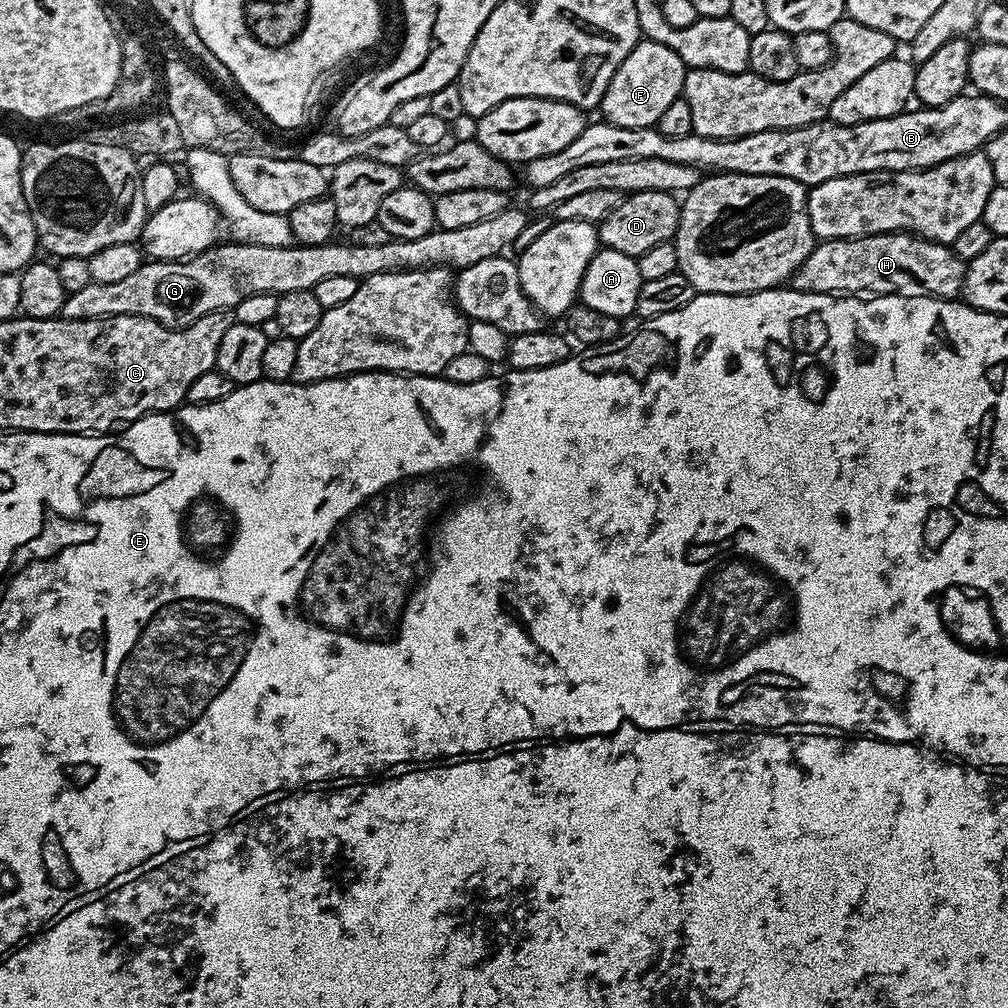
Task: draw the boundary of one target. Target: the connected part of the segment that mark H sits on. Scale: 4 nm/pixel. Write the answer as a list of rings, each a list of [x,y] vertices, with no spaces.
[[[887,232],[859,236],[849,240],[822,240],[802,262],[790,281],[798,292],[827,292],[829,294],[875,294],[878,296],[937,296],[951,300],[961,295],[964,287],[966,262],[952,252],[951,247],[936,240],[924,240],[911,232]]]

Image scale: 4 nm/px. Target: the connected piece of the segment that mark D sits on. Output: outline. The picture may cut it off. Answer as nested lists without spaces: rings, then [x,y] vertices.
[[[650,190],[625,195],[614,210],[599,221],[600,243],[610,250],[618,250],[618,254],[638,258],[653,246],[667,244],[675,237],[680,221],[680,206],[681,201],[671,192]]]

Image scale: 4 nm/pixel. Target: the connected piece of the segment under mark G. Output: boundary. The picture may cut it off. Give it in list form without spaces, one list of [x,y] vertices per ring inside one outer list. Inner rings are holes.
[[[509,206],[503,208],[494,218],[486,218],[482,222],[474,222],[474,226],[462,226],[462,230],[446,230],[436,228],[422,234],[422,238],[413,240],[394,240],[389,238],[382,246],[358,246],[351,242],[336,244],[329,242],[320,245],[304,245],[293,243],[291,246],[258,246],[257,244],[241,244],[239,242],[217,243],[205,252],[195,253],[182,260],[153,260],[141,263],[134,274],[128,275],[119,282],[98,282],[85,286],[82,290],[74,290],[64,297],[64,304],[60,307],[60,316],[66,320],[105,320],[108,316],[141,316],[157,320],[167,328],[189,328],[198,318],[211,312],[234,310],[238,302],[250,298],[254,294],[267,292],[279,294],[290,290],[313,290],[318,282],[325,278],[354,278],[361,281],[374,274],[387,272],[406,272],[410,268],[439,268],[447,266],[452,270],[459,270],[466,266],[474,266],[474,262],[486,262],[486,258],[501,255],[504,248],[511,249],[515,245],[518,234],[528,225],[529,213],[523,207]]]

